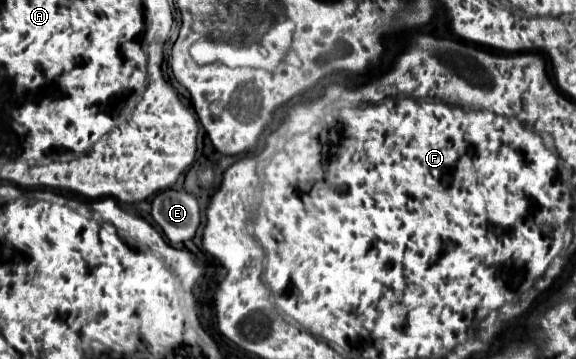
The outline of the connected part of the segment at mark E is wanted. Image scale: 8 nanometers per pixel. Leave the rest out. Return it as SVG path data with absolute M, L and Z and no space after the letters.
M164 190L152 200L152 220L164 237L170 240L170 244L182 244L186 240L192 240L200 226L200 206L196 198L186 190Z

